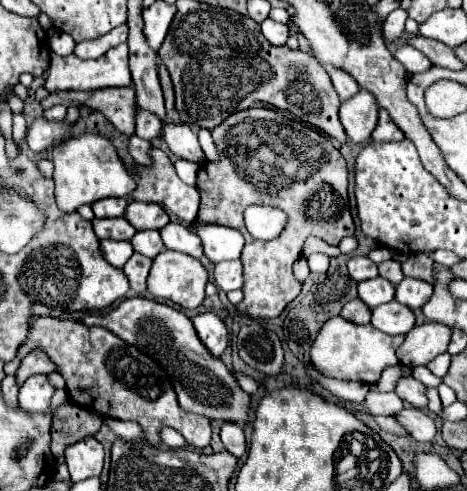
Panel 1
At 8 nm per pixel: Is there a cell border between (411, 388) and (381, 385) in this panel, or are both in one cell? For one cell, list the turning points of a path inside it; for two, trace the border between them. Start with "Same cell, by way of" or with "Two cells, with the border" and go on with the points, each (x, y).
Two cells, with the border (394, 391), (396, 382), (399, 380), (399, 377), (411, 375)

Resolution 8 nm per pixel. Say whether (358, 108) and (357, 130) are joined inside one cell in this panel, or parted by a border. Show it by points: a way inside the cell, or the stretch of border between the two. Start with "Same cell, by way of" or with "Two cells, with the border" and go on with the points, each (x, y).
Same cell, by way of (359, 119)

